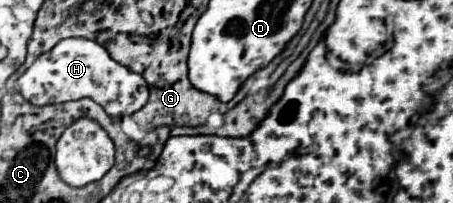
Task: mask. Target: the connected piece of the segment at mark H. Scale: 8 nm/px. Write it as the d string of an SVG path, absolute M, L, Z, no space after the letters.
M84 38L63 39L49 52L41 54L33 62L33 66L19 76L17 88L19 84L21 96L31 104L45 106L67 100L91 98L99 100L107 114L117 120L141 110L149 98L149 88L141 74L135 74L125 66L117 64L101 44Z

